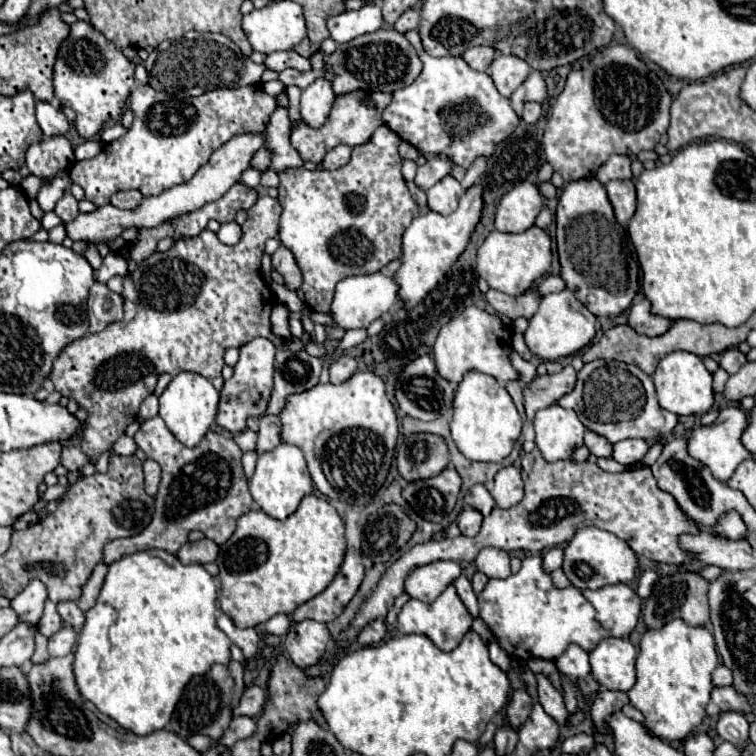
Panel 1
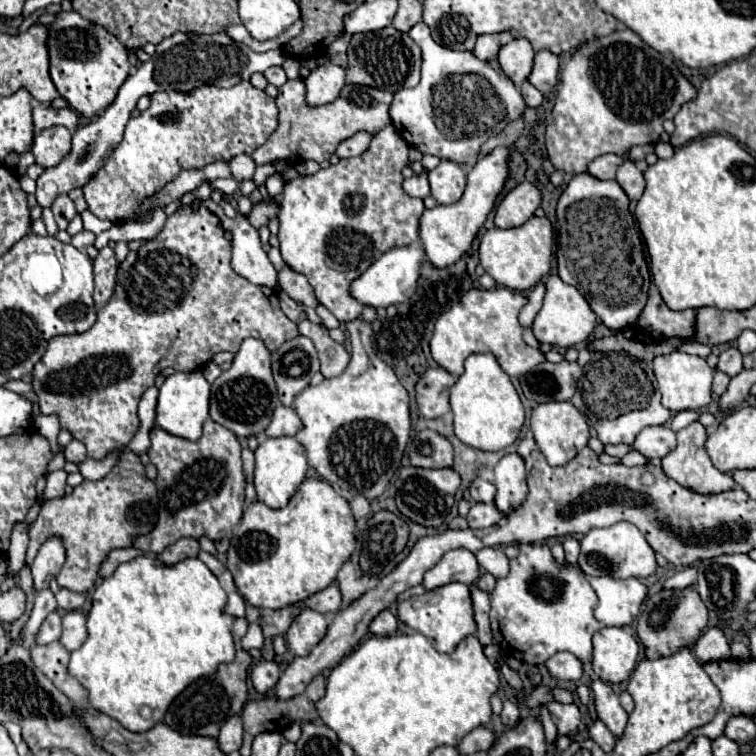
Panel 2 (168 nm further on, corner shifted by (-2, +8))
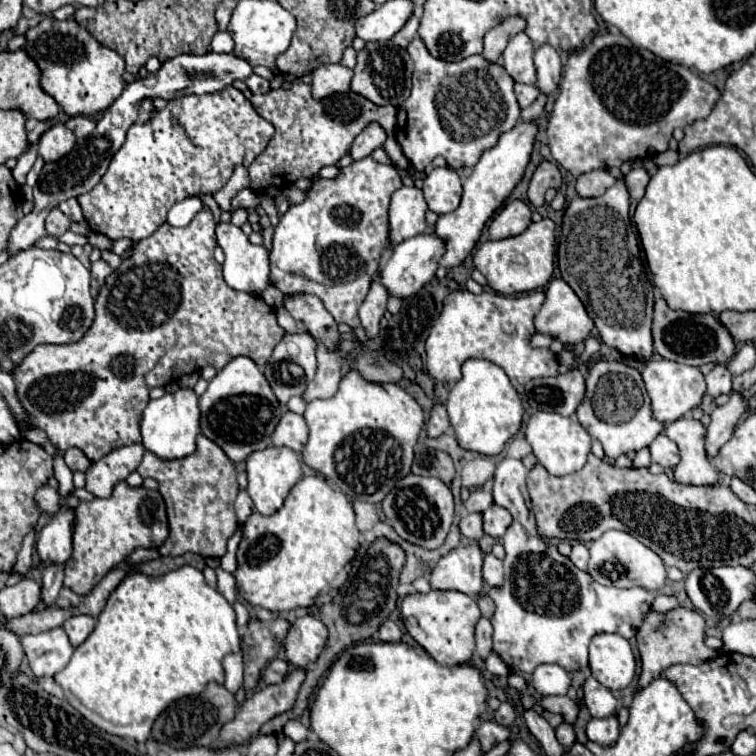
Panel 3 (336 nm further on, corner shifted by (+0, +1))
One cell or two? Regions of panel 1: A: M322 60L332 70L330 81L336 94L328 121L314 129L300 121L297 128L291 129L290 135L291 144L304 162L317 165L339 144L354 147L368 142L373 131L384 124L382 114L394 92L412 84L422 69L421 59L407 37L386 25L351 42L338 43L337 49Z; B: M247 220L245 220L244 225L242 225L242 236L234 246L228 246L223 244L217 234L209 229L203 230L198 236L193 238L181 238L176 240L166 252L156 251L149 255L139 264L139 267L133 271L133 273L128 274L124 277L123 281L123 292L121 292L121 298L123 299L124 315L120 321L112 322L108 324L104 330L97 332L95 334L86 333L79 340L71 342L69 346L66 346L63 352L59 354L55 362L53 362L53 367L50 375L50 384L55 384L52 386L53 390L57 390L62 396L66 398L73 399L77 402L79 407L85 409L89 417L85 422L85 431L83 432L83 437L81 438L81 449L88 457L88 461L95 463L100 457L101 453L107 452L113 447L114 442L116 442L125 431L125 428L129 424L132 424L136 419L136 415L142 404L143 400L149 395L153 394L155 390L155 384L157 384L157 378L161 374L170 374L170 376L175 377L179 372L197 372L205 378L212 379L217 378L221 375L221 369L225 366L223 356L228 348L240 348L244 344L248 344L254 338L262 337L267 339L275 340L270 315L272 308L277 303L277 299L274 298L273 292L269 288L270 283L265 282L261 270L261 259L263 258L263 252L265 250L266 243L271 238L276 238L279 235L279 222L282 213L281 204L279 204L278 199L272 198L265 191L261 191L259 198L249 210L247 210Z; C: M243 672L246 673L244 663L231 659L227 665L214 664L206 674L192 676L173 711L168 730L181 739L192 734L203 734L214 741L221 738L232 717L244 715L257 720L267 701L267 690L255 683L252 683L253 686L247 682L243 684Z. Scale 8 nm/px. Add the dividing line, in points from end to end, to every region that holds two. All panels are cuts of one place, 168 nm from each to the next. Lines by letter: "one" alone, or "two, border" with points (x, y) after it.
A: two, border (392, 94), (386, 91), (354, 89), (336, 96)
B: one
C: two, border (247, 684), (238, 699), (238, 704), (231, 711), (232, 716)

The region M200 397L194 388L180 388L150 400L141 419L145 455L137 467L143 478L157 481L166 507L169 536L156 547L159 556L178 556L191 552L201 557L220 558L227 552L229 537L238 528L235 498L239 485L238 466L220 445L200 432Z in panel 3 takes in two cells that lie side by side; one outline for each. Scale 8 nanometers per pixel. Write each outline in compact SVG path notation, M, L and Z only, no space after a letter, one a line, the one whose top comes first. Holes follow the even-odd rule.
M180 388L173 393L164 393L159 399L150 400L141 419L141 437L144 449L155 453L157 457L164 460L175 460L192 455L197 448L196 439L200 434L200 397L196 395L194 388Z
M203 432L197 436L196 445L192 455L178 460L164 460L146 450L136 469L141 477L157 481L159 494L165 503L169 536L160 547L156 547L159 556L178 556L191 552L204 558L223 557L227 552L229 537L238 528L234 508L235 498L240 491L238 466L233 464L220 445L208 439Z

